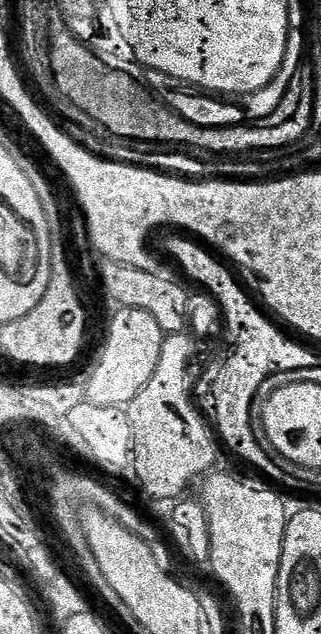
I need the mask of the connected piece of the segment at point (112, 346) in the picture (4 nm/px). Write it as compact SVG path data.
M115 309L114 319L106 330L106 343L98 354L98 363L90 370L90 379L84 382L85 401L102 408L129 407L132 400L152 380L156 364L160 364L163 330L147 311Z

